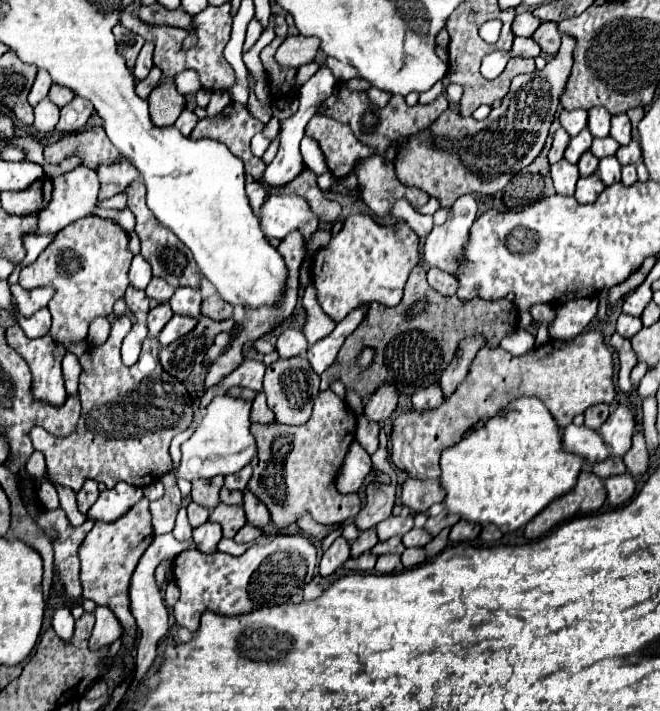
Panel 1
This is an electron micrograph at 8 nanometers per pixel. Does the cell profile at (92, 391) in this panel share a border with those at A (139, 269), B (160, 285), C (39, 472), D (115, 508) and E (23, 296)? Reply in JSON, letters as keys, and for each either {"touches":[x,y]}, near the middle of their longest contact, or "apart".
{"A":"apart","B":"apart","C":{"touches":[44,460]},"D":{"touches":[126,483]},"E":"apart"}

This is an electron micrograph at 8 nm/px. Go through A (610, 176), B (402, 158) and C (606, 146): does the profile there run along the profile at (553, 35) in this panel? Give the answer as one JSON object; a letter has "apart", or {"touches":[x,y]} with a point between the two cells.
{"A":"apart","B":{"touches":[558,48]},"C":"apart"}

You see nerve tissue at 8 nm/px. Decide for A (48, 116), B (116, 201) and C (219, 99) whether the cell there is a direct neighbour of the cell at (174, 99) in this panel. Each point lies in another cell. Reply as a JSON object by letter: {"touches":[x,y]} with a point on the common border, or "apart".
{"A":"apart","B":"apart","C":"apart"}

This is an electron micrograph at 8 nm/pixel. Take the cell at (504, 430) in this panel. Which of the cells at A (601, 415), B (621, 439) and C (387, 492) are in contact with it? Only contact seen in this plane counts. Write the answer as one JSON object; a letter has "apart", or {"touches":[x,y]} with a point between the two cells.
{"A":{"touches":[590,428]},"B":{"touches":[605,441]},"C":"apart"}

